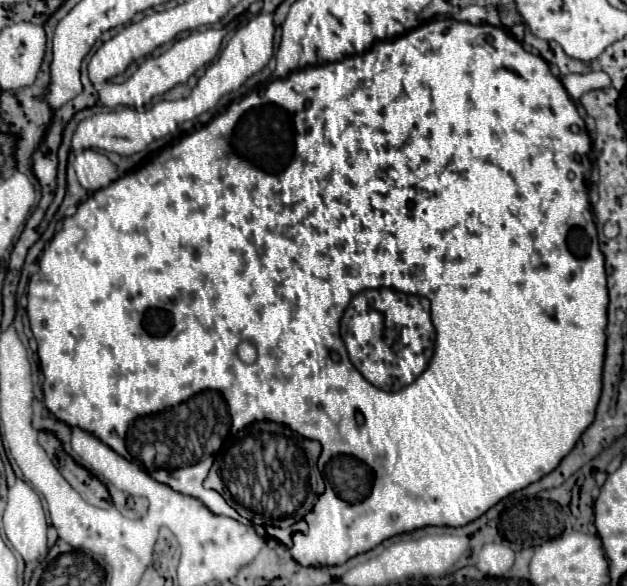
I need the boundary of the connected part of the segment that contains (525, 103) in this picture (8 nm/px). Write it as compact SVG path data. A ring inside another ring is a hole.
M454 18L432 20L392 42L380 42L378 52L370 50L362 56L348 56L342 62L308 66L306 70L292 72L286 78L272 80L264 92L252 90L242 100L230 104L228 112L212 118L212 124L208 122L204 128L164 148L138 172L130 172L114 180L110 186L96 190L86 198L86 202L78 206L74 216L64 220L64 228L52 238L50 246L44 248L38 260L40 270L32 274L28 284L26 306L46 378L42 386L44 404L52 416L70 426L92 432L126 460L132 458L130 462L138 466L144 462L142 468L146 468L146 472L150 470L148 474L158 482L164 482L182 494L200 498L214 514L236 520L240 520L240 514L230 508L230 504L216 490L206 490L202 486L214 462L214 454L208 444L222 444L220 428L230 428L232 420L232 432L238 432L252 422L272 420L290 426L304 438L318 440L322 444L318 468L332 486L326 484L318 504L306 516L308 532L294 536L290 554L302 566L344 564L356 554L372 550L386 538L424 526L464 526L480 518L488 508L498 504L508 494L522 490L538 478L550 474L594 420L602 388L606 350L606 332L602 334L602 330L606 330L608 322L606 306L609 296L604 256L598 248L598 234L588 197L589 178L593 170L589 158L591 148L592 140L586 130L586 122L578 114L576 104L568 98L560 78L550 72L548 62L524 50L522 44L516 42L504 28L492 24L470 24L458 22ZM370 288L394 288L398 292L424 296L430 300L430 314L436 330L432 360L412 384L400 388L398 392L386 392L372 386L356 370L356 366L352 366L340 336L340 318L344 316L350 300L358 292ZM518 316L528 316L522 320L524 326L528 326L528 334L532 334L532 338L540 338L540 346L544 346L544 354L548 354L548 366L552 366L552 374L548 374L548 390L540 386L540 376L532 378L532 370L516 370L516 366L508 370L508 350L504 350L504 322L516 320ZM244 340L254 344L258 350L258 358L252 364L244 364L236 356L236 348ZM356 410L364 414L364 424L356 422ZM396 418L396 450L390 450L390 454L380 462L380 454L368 446L368 434L380 434L384 428L396 430ZM492 446L496 446L496 482L492 482L490 498L488 478L484 478L480 470L468 470L468 462L488 462L490 466ZM340 454L358 456L362 460L360 474L372 474L372 492L366 500L342 500L352 500L352 474L344 474L344 466L348 466L348 462L338 462L340 458L333 458ZM164 462L170 462L170 466L174 464L174 468L180 464L190 465L175 470L152 470Z

